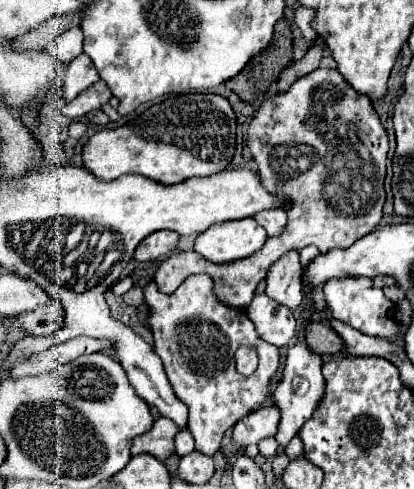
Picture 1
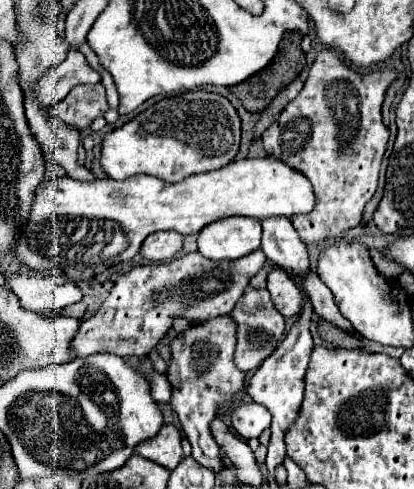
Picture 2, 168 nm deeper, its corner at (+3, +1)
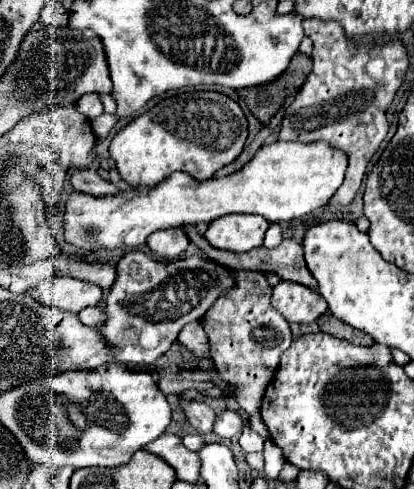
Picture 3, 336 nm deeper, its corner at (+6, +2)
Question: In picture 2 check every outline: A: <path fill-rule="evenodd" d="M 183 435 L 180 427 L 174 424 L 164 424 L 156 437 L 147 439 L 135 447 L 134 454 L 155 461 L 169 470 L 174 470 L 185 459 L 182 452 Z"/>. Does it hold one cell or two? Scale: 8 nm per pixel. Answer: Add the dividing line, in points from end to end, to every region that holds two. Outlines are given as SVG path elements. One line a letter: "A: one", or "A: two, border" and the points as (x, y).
A: one

